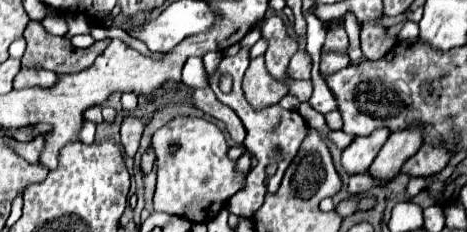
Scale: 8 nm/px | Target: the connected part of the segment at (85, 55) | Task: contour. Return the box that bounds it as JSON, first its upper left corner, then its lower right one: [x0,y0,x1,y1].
[21,21,105,73]

